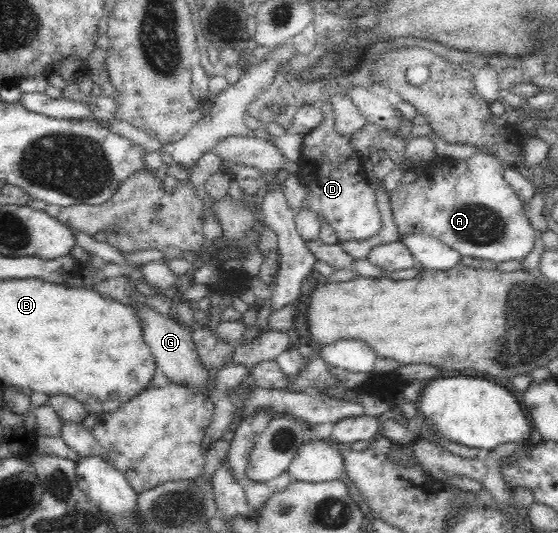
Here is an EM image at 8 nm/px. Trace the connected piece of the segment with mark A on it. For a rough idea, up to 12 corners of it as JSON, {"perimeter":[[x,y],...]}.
{"perimeter":[[492,154],[437,155],[389,196],[399,238],[529,260],[535,229]]}

